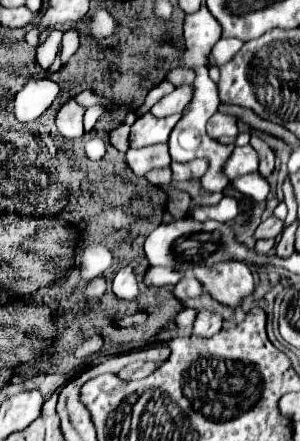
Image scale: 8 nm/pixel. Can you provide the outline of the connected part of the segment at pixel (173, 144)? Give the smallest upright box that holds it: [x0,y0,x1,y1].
[170,69,235,193]

